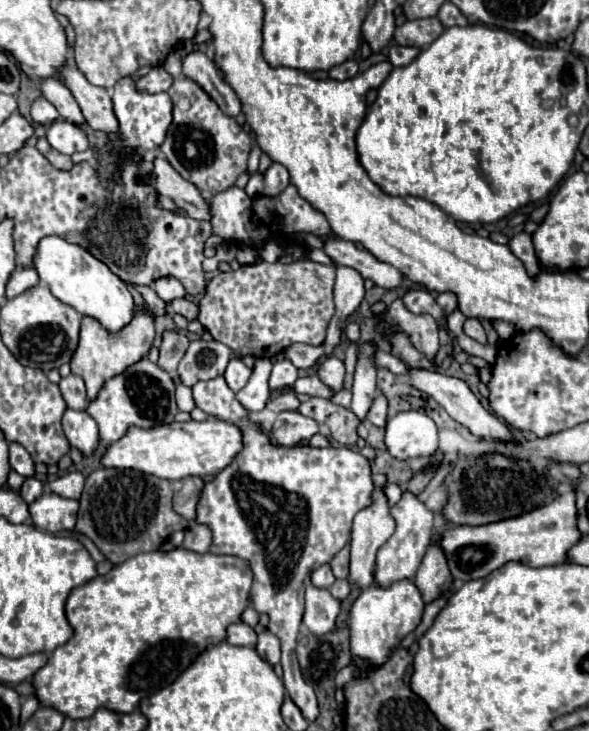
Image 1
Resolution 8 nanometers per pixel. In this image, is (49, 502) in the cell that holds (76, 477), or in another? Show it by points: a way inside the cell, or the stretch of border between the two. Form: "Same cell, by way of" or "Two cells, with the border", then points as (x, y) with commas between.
Two cells, with the border (46, 489), (48, 489), (49, 492), (57, 493), (58, 495), (61, 495), (62, 497), (67, 497), (68, 499), (79, 500)

